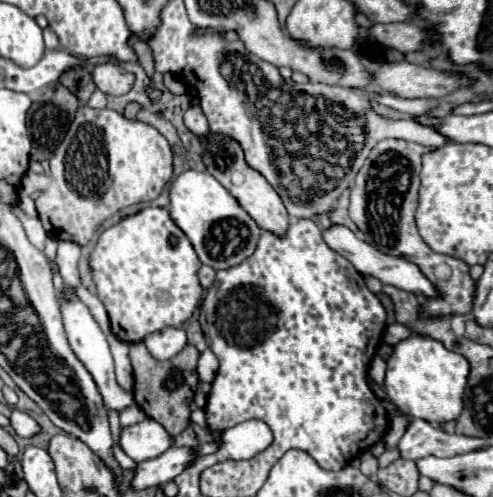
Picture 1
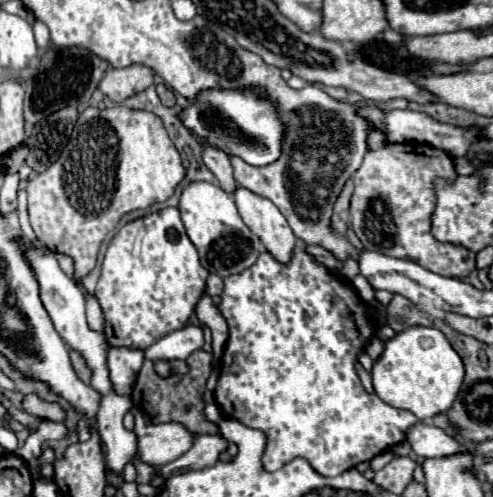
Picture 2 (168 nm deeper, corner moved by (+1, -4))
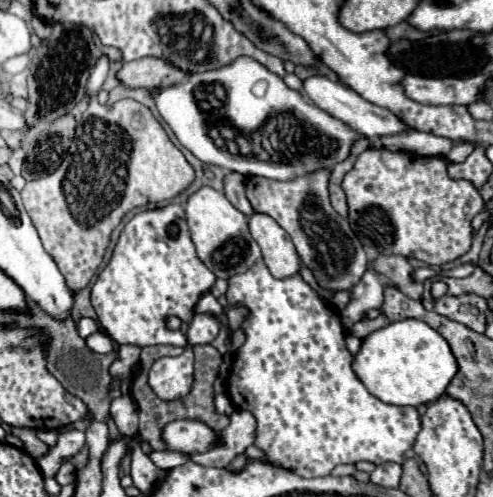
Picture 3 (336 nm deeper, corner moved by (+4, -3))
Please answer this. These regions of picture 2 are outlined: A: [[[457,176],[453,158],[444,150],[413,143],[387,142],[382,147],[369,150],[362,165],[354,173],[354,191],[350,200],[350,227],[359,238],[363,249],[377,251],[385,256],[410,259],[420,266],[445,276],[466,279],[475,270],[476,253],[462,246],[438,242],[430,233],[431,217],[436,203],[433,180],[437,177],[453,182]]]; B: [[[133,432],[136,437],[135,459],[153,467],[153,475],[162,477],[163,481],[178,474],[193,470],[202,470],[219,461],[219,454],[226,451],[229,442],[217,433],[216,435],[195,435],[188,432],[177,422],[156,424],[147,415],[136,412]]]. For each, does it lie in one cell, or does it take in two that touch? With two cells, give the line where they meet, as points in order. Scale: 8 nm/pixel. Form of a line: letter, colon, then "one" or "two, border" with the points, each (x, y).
A: one
B: two, border (195, 435), (191, 445), (180, 455), (166, 463), (153, 467)

